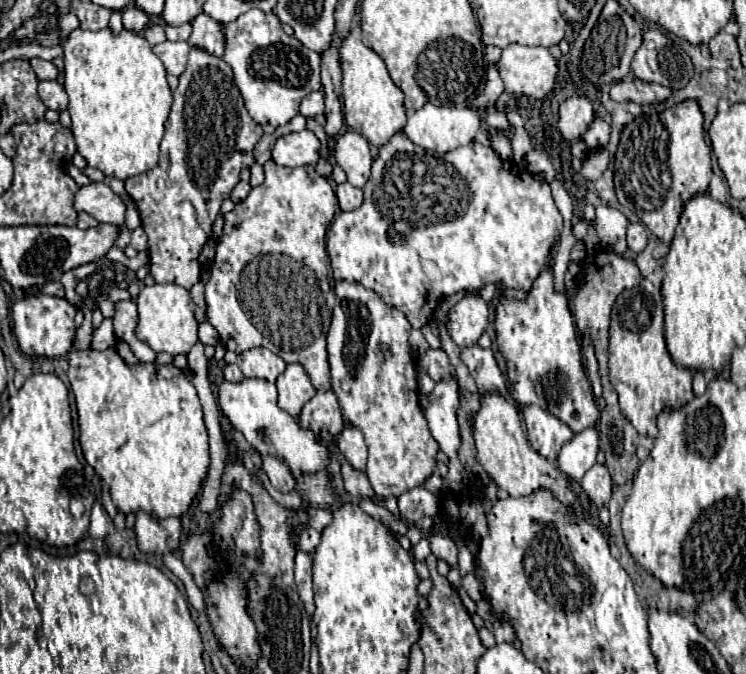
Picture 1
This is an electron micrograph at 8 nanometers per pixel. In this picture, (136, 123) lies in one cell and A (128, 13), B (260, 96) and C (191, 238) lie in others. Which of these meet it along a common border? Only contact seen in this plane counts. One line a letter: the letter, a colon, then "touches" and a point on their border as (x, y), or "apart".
A: touches (132, 31)
B: apart
C: touches (160, 142)

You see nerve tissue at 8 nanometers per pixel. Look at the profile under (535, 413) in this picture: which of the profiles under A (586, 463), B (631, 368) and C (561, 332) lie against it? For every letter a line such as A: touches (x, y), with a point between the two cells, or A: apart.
A: touches (563, 445)
B: apart
C: touches (552, 414)

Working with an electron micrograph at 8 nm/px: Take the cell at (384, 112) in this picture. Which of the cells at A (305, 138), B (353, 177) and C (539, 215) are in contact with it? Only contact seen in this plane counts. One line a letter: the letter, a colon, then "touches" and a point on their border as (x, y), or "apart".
A: apart
B: touches (360, 134)
C: touches (389, 138)

